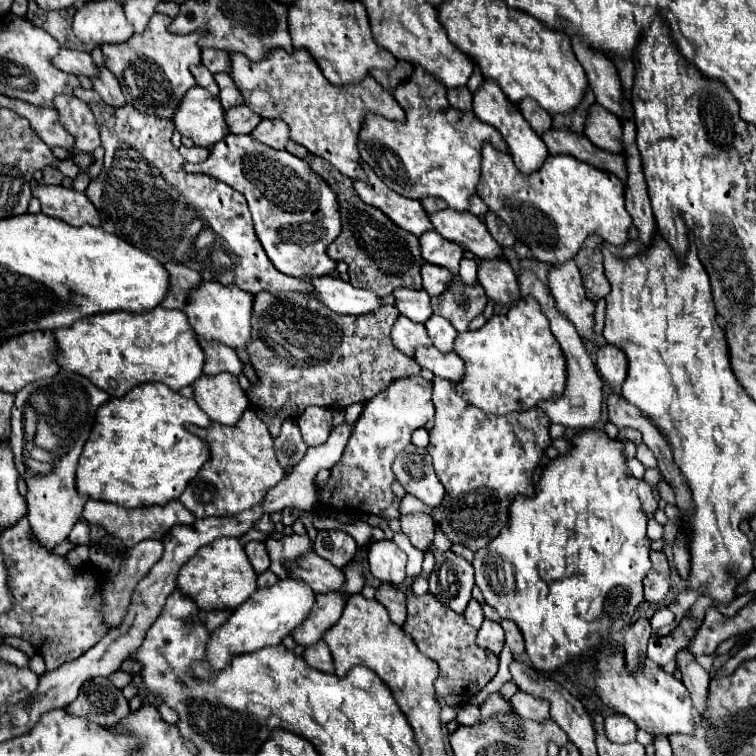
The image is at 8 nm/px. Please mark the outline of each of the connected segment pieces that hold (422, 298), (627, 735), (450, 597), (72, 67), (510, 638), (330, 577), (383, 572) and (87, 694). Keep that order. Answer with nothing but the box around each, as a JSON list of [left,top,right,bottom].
[[394,288,432,322],[604,714,638,744],[428,546,474,614],[52,50,98,78],[502,620,524,658],[290,552,346,594],[368,540,406,584],[66,678,130,726]]

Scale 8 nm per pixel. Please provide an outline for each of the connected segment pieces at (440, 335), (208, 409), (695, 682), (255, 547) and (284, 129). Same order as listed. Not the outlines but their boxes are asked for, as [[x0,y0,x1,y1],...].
[[426,316,456,352],[194,374,248,426],[676,650,710,716],[246,542,270,574],[252,120,290,150]]

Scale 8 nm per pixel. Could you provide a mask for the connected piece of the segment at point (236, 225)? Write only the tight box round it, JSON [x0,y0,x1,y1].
[86,102,312,294]

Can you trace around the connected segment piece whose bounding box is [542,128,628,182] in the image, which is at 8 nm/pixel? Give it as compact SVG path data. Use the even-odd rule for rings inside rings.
M550 128L548 132L542 134L542 140L548 146L548 152L552 156L570 154L576 160L582 160L594 168L602 168L604 172L618 176L622 182L628 178L628 172L624 168L624 156L610 154L610 152L596 148L592 142L586 140L586 136L578 136L570 130L564 130L564 128L560 128L560 130Z

